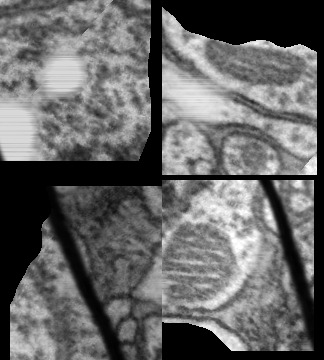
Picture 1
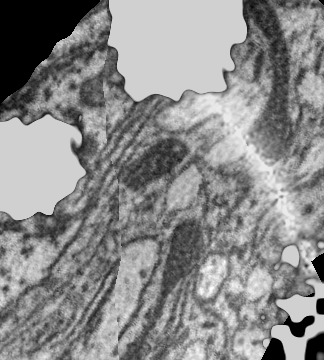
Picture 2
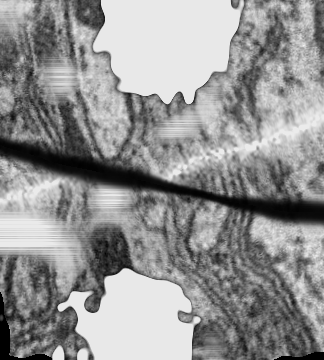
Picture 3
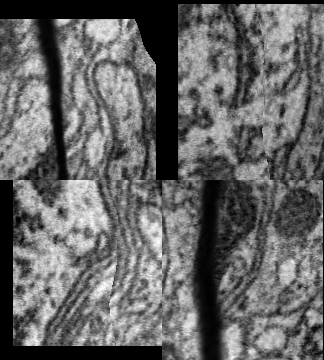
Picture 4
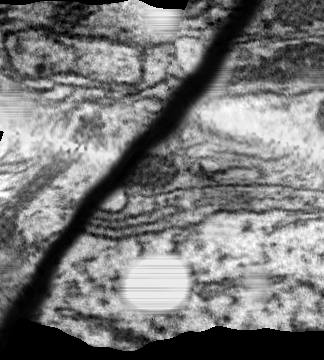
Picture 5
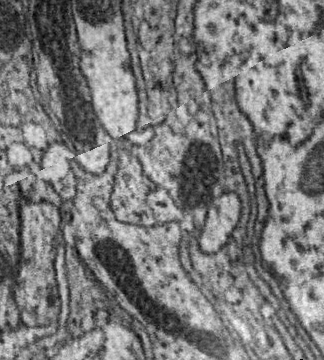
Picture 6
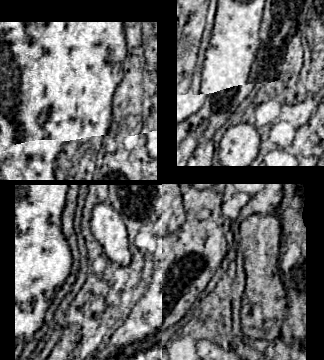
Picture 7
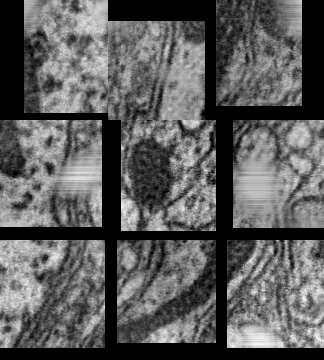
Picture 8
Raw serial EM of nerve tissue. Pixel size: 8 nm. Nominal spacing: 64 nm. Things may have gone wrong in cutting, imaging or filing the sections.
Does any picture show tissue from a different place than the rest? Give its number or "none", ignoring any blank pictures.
1

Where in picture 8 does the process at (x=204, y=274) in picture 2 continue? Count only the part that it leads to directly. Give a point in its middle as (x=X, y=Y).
(x=257, y=148)

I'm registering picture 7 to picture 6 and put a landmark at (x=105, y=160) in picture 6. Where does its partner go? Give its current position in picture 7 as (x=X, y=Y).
(x=229, y=155)

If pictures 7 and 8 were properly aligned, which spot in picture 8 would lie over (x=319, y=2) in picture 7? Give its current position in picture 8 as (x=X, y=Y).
(x=265, y=3)

